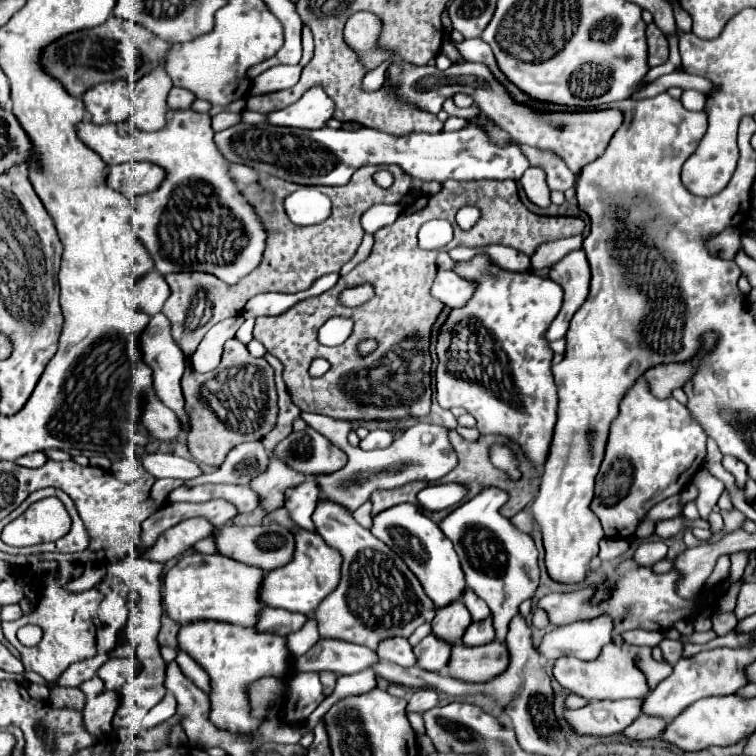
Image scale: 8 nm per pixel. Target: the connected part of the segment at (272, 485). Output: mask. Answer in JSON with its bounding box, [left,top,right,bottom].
[251,455,304,513]

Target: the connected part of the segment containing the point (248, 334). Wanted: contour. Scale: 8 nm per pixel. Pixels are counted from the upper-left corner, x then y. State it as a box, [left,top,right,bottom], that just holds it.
[237,319,255,343]

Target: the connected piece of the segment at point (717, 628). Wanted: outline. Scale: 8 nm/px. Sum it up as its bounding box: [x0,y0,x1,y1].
[711,613,735,635]

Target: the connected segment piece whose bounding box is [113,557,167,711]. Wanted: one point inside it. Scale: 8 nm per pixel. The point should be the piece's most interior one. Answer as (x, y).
(146, 688)

